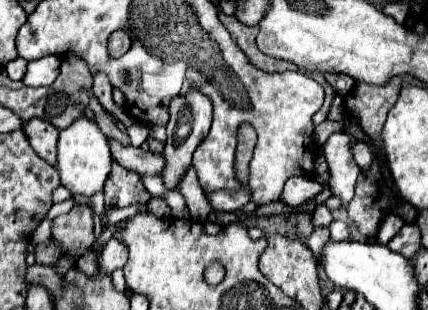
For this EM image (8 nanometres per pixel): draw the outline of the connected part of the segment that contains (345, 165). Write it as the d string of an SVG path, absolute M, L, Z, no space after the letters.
M337 131L333 133L327 143L325 143L325 159L331 171L331 191L333 195L337 195L343 205L347 205L355 194L355 185L357 179L361 175L359 165L353 159L351 147L357 143L357 139L353 135L349 135L347 131Z

